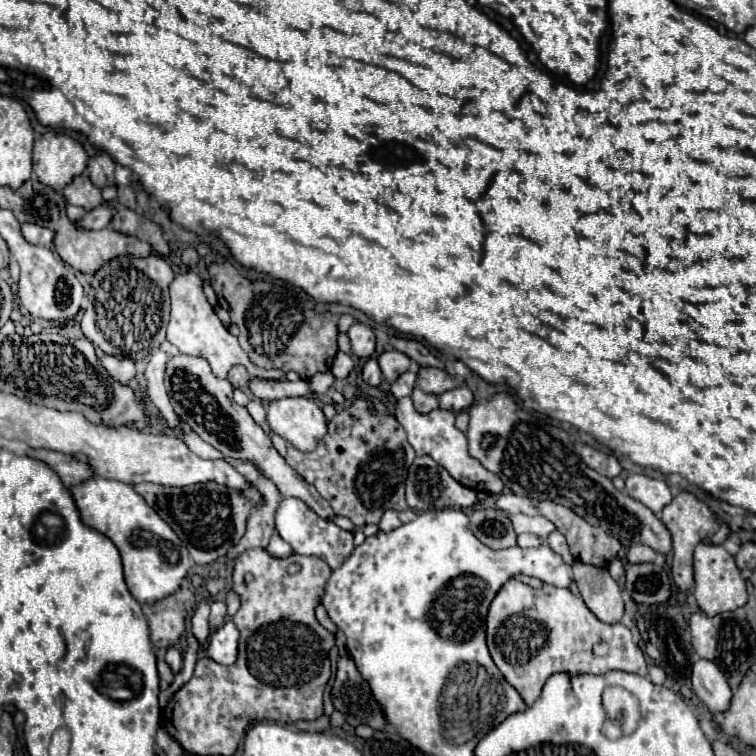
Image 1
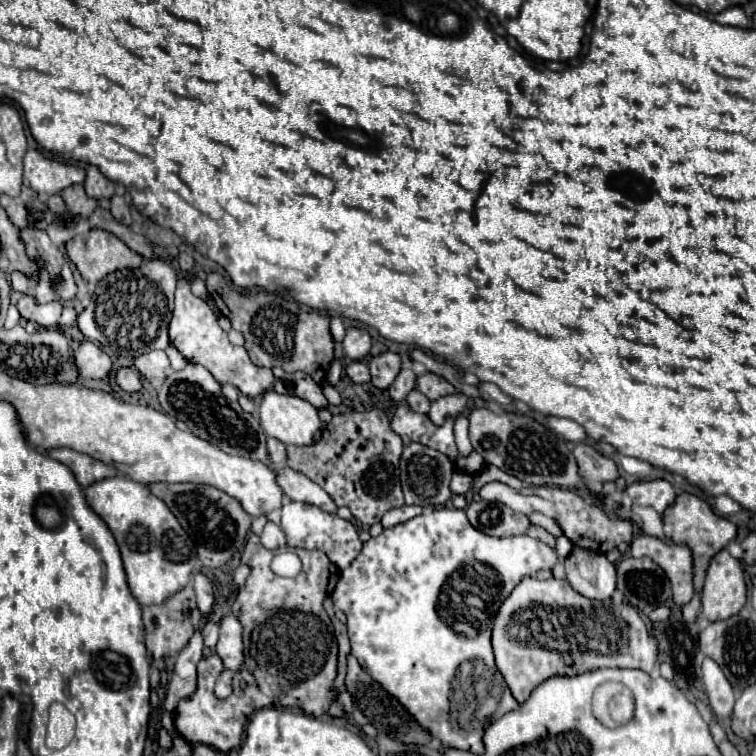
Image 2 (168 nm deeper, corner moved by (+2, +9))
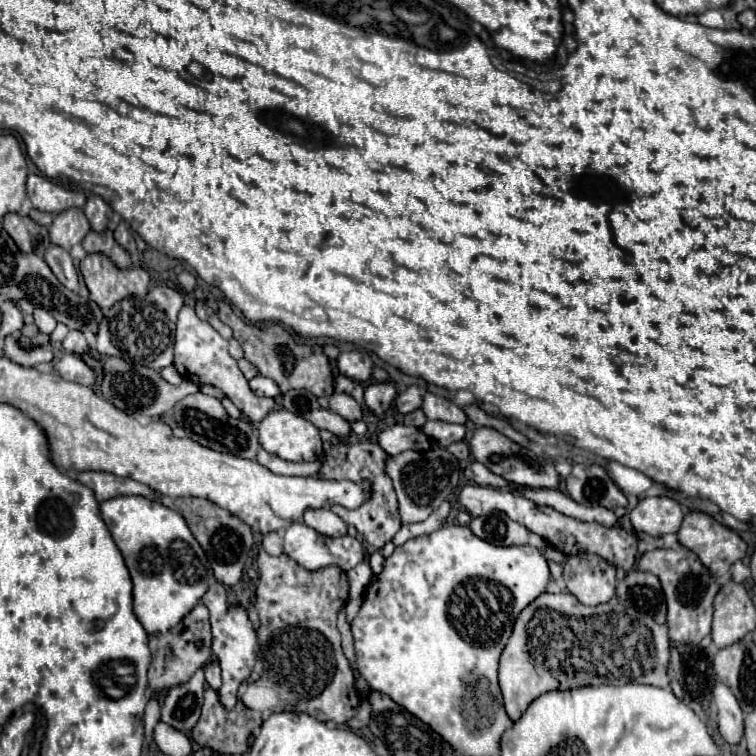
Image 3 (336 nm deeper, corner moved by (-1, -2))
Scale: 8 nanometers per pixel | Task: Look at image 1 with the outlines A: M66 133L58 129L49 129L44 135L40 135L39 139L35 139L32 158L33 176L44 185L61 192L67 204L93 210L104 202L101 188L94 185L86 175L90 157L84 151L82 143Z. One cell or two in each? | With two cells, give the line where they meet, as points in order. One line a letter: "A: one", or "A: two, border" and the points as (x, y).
A: two, border (85, 173), (78, 174), (61, 191)

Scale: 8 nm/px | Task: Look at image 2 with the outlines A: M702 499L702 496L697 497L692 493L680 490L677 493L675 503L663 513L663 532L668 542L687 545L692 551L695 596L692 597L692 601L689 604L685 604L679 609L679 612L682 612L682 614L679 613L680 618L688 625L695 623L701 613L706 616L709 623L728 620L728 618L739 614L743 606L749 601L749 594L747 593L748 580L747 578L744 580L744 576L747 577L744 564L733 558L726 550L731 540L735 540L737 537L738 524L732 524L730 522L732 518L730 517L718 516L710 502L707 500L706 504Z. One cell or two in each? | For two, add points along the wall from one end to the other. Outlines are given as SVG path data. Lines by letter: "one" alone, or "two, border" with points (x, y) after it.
A: two, border (725, 549), (723, 548), (710, 561), (706, 570), (700, 593), (701, 612)

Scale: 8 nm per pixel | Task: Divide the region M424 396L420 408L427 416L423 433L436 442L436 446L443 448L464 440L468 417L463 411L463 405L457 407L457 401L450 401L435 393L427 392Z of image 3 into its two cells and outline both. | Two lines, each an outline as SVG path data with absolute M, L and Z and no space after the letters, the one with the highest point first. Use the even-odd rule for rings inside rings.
M427 392L422 398L421 408L427 420L439 420L449 423L465 424L468 421L463 411L463 405L457 407L457 401L450 401L445 397L439 397L435 393Z
M427 420L423 433L436 442L436 446L447 448L450 443L459 442L466 437L465 424L449 423L439 420Z

